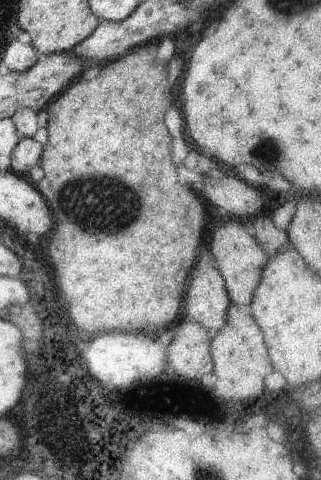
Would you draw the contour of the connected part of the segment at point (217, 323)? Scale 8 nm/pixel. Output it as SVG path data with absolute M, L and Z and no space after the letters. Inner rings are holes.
M199 258L188 281L184 311L187 319L216 335L224 329L230 300L216 264Z

